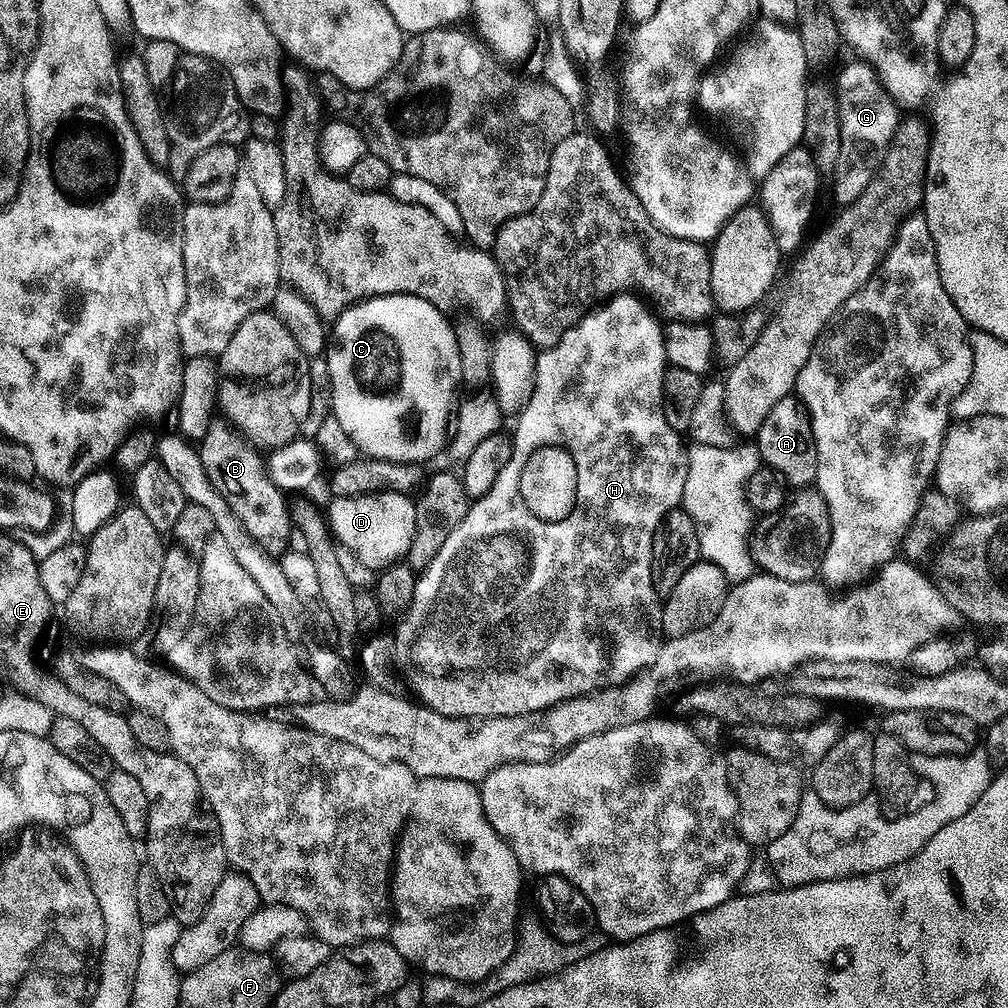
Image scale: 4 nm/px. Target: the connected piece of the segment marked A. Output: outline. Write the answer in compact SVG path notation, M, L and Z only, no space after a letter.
M789 394L778 402L778 406L774 406L774 410L770 410L770 414L766 414L766 422L762 422L755 434L754 447L759 452L761 461L779 472L789 485L808 486L815 481L818 454L812 418L799 396Z

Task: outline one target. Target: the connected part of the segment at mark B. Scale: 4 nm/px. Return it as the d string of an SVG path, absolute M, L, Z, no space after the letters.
M220 418L213 419L206 434L198 441L198 451L210 482L214 482L214 490L218 490L222 498L230 502L230 510L238 514L250 538L254 538L254 542L258 542L266 554L277 558L283 556L288 551L294 527L292 513L289 501L284 501L285 493L267 477L261 453L231 424Z

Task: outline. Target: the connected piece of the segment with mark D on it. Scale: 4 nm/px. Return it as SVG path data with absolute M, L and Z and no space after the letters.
M379 492L362 498L332 498L326 519L339 547L348 548L366 566L377 570L391 568L405 559L414 538L416 500L393 492Z

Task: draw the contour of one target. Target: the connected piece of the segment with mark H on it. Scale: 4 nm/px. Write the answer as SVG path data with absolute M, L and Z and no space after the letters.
M621 294L613 296L611 300L595 307L588 315L583 316L574 327L566 330L562 338L554 346L543 349L536 358L536 381L532 397L528 399L528 405L518 413L520 420L516 424L516 432L512 436L512 453L510 462L502 469L502 474L498 474L498 482L490 486L490 490L481 500L475 501L469 507L466 518L458 522L458 526L450 533L450 538L446 538L442 550L434 554L434 562L419 573L416 578L416 589L414 590L414 602L410 602L408 611L404 613L400 624L394 628L396 637L396 647L401 653L408 655L408 660L421 672L424 677L420 680L416 692L421 696L427 707L434 709L438 714L443 716L462 716L465 718L483 718L485 716L521 716L531 712L543 712L545 708L553 708L555 704L561 704L563 700L573 700L579 696L586 696L600 691L601 688L614 688L617 684L624 684L631 680L637 672L644 671L654 662L654 658L660 652L662 643L662 633L660 630L660 609L662 607L662 597L654 590L652 581L652 543L656 537L656 529L660 527L660 521L672 508L681 507L684 499L684 487L686 486L686 470L688 469L688 454L686 444L683 444L681 433L674 431L670 422L666 422L664 417L664 395L662 394L662 378L666 361L664 359L664 330L661 321L654 315L653 309L639 295Z

